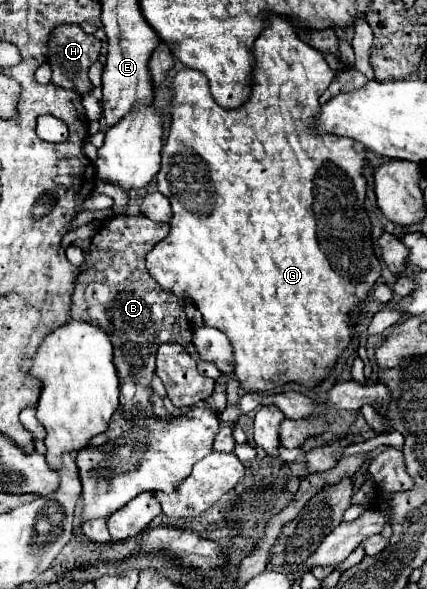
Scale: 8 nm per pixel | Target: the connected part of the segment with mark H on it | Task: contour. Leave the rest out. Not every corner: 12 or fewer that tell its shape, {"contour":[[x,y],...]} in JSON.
{"contour":[[77,25],[49,39],[53,83],[91,93],[101,41]]}

